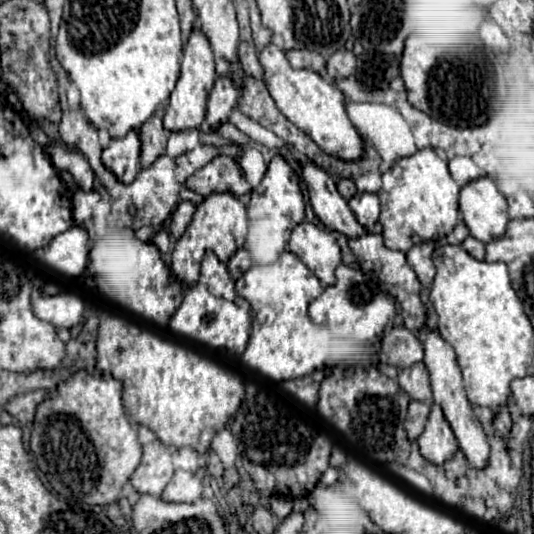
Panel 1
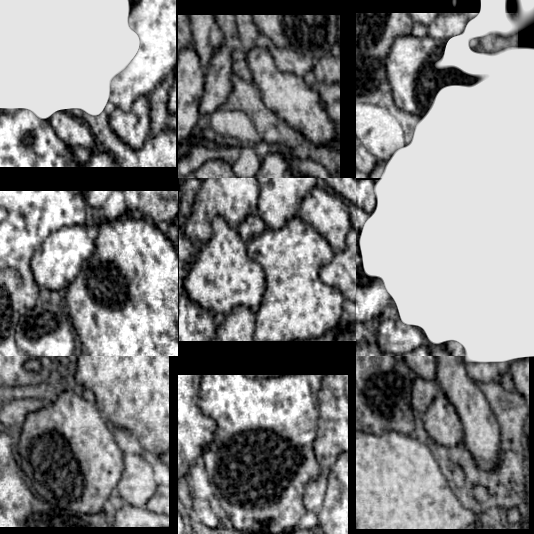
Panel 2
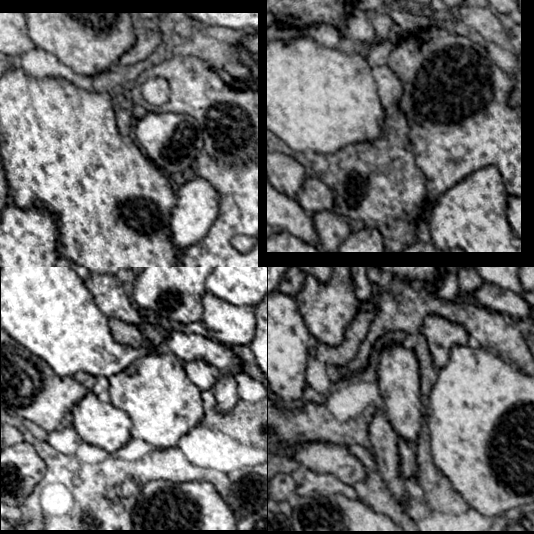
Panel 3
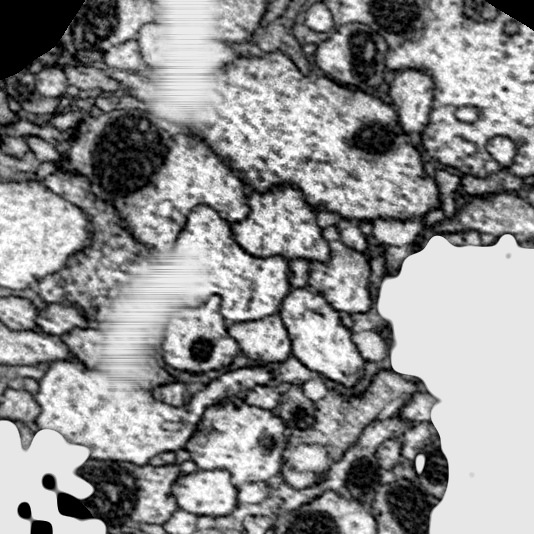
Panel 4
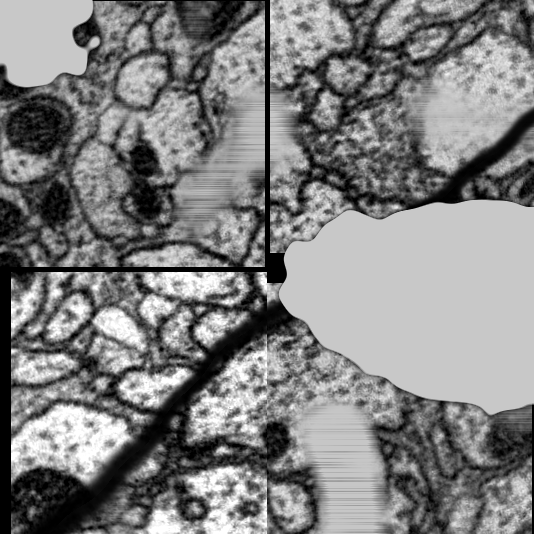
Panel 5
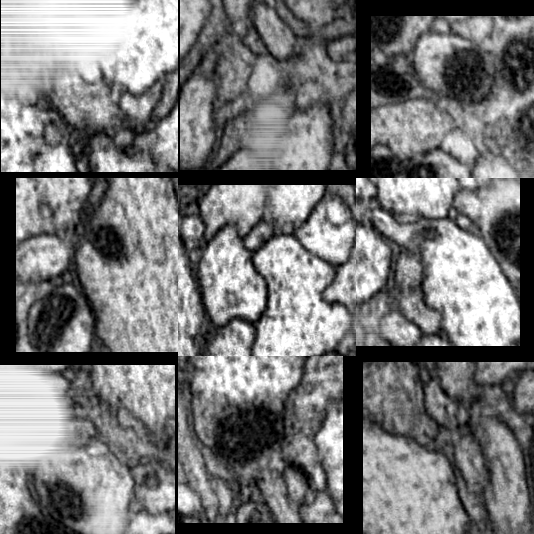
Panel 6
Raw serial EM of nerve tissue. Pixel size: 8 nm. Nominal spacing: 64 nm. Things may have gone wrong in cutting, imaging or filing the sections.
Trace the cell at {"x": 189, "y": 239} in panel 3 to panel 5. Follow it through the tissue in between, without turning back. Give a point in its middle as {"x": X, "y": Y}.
{"x": 291, "y": 505}

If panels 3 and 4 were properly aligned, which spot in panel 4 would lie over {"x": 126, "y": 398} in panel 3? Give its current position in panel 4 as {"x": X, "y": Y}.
{"x": 209, "y": 455}

